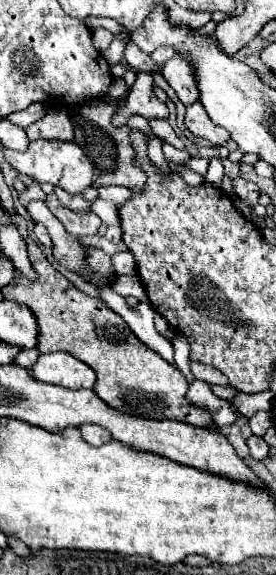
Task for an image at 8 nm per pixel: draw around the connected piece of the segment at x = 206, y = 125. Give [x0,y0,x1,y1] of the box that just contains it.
[185,101,229,145]

